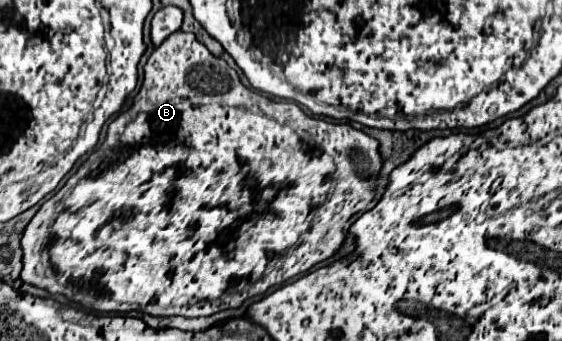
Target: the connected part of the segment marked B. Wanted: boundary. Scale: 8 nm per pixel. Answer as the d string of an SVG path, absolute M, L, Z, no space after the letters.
M177 30L171 36L167 36L161 42L161 46L157 46L155 52L149 56L143 70L145 70L145 80L141 84L141 90L135 96L133 106L115 120L115 126L109 128L111 132L105 146L95 150L83 162L83 166L67 180L67 184L39 208L37 216L31 220L29 228L25 230L21 240L23 282L29 282L39 288L47 288L51 294L61 292L81 304L87 304L93 310L103 310L103 312L141 310L151 316L185 316L185 318L211 316L219 310L239 308L247 298L255 294L263 294L271 286L279 286L289 278L307 272L313 264L331 258L343 242L345 222L353 214L371 208L369 204L371 192L377 186L377 174L381 170L379 142L375 138L347 124L335 124L323 118L307 116L293 102L273 100L251 88L245 88L243 82L239 80L237 70L233 70L225 60L213 56L205 48L205 44L199 42L191 32Z

